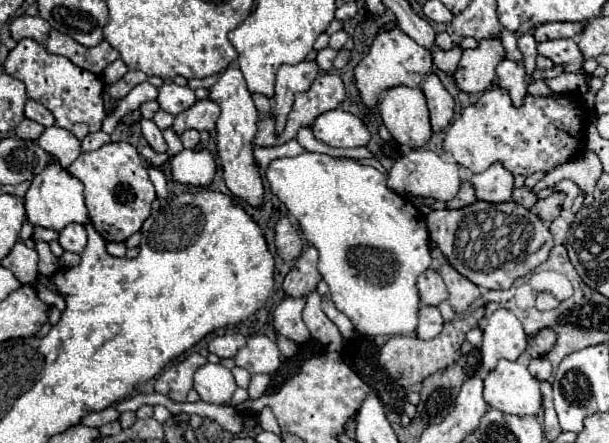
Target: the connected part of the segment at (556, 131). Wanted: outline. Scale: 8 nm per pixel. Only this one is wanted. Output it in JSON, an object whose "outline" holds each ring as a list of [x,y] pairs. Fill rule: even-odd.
{"outline":[[[495,87],[485,91],[477,103],[465,107],[461,117],[449,125],[443,149],[473,173],[483,173],[493,163],[501,163],[509,173],[529,177],[533,173],[551,173],[581,155],[585,149],[585,127],[587,111],[575,95],[535,97],[527,93],[525,103],[515,107],[507,89]]]}

